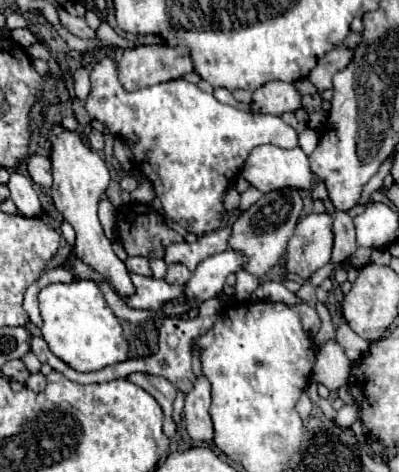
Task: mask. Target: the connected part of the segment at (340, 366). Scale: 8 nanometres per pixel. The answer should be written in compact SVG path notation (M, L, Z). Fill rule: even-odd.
M330 339L318 347L316 363L312 369L312 379L316 383L326 385L330 391L338 391L340 387L348 385L350 371L352 363L336 339Z

